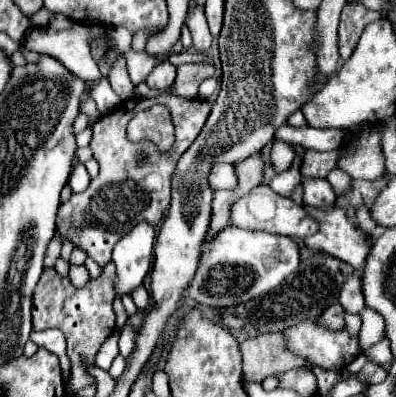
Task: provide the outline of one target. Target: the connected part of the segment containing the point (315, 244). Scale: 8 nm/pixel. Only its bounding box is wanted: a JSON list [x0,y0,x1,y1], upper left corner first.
[304,206,372,268]

